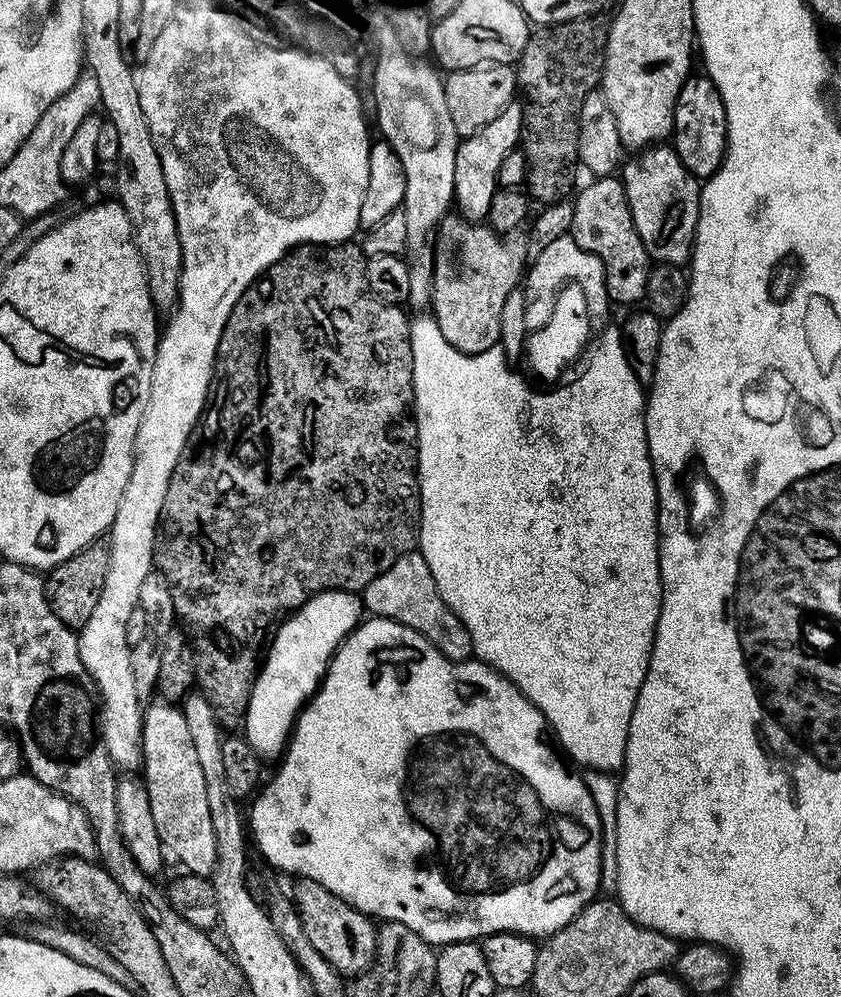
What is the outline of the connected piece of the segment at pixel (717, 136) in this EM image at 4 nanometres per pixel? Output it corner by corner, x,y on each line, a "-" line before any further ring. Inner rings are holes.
689,75
684,81
670,116
674,121
674,132
676,128
676,157
691,176
707,178
713,176
724,162
724,149
728,147
728,123
722,94
708,75
696,75

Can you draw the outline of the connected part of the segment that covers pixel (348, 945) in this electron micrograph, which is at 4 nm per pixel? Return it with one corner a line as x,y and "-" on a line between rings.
303,878
297,879
295,884
294,903
300,914
300,924
314,950
318,950
318,954
322,954
341,977
348,978
366,971
376,956
377,925
357,908
338,898
338,894
326,890
326,886

